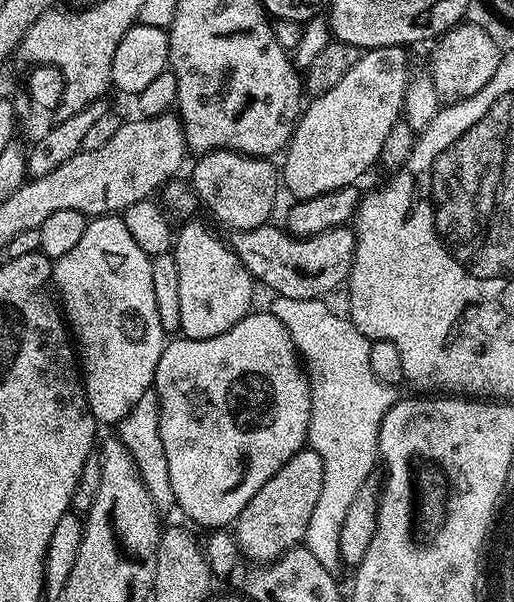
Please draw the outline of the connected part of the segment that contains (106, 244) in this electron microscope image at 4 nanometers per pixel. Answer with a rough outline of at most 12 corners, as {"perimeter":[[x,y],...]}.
{"perimeter":[[117,214],[90,219],[51,284],[85,401],[120,424],[167,333],[152,265]]}

